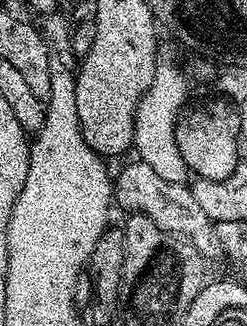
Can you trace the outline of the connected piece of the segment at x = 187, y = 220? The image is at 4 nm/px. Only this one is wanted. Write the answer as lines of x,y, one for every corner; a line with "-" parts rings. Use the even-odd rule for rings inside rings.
134,162
119,177
113,180
113,200
120,204
123,208
128,208
128,213
134,214
140,212
149,218
153,218
153,222
157,222
157,226
161,226
161,230
171,232
174,236
182,236
183,239
190,242
204,258
210,257
210,252
217,248
217,237
215,234
215,224
201,210
201,206
197,206
197,201
193,199
190,187
187,184
178,184
177,182
165,182
165,178
160,178
154,170
142,162

